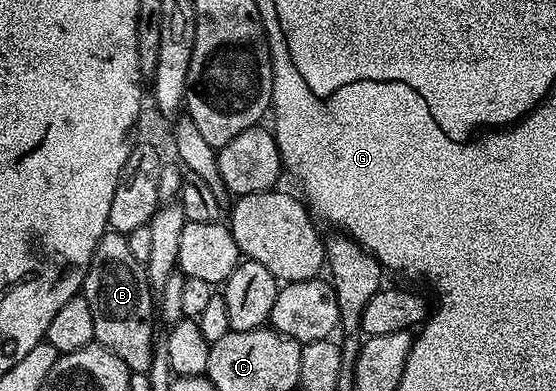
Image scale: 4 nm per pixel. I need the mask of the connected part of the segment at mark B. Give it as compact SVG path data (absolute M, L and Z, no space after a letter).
M108 231L97 243L81 296L88 301L93 315L94 340L117 355L132 373L148 374L157 340L157 301L147 277L146 264L129 251L129 243L122 232Z

